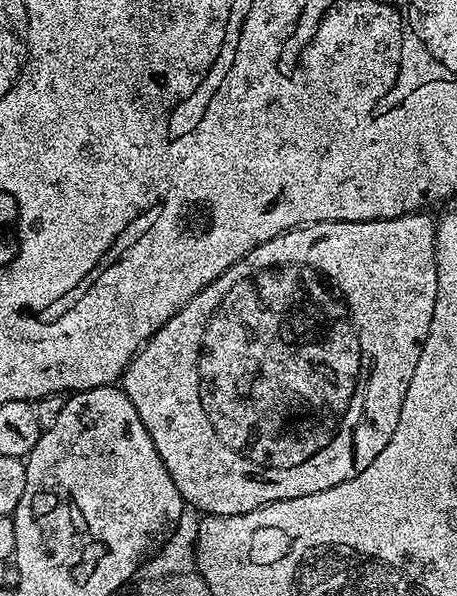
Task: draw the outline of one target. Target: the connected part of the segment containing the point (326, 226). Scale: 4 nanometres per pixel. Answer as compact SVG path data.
M425 211L416 213L404 213L395 219L383 219L382 221L320 221L314 225L302 225L296 229L289 229L283 235L275 239L267 239L259 247L255 247L239 263L235 263L219 279L212 281L191 303L187 303L181 308L168 323L147 342L133 357L131 364L125 368L125 375L121 378L119 385L124 389L127 399L135 403L135 411L139 411L139 419L143 419L143 427L147 427L147 435L155 443L155 451L163 459L171 479L175 479L175 487L179 487L181 498L186 506L202 509L202 514L210 517L230 517L231 515L243 515L247 511L255 511L264 505L270 505L276 501L286 501L287 499L299 499L303 495L315 495L315 491L327 491L339 483L347 483L355 474L367 471L371 463L391 443L391 435L395 435L395 427L399 423L399 411L403 411L403 399L407 399L407 387L411 387L411 375L415 375L415 367L419 363L419 355L423 351L423 343L431 331L431 319L435 315L435 299L437 298L437 252L435 243L437 242L437 221L429 218L430 214Z

